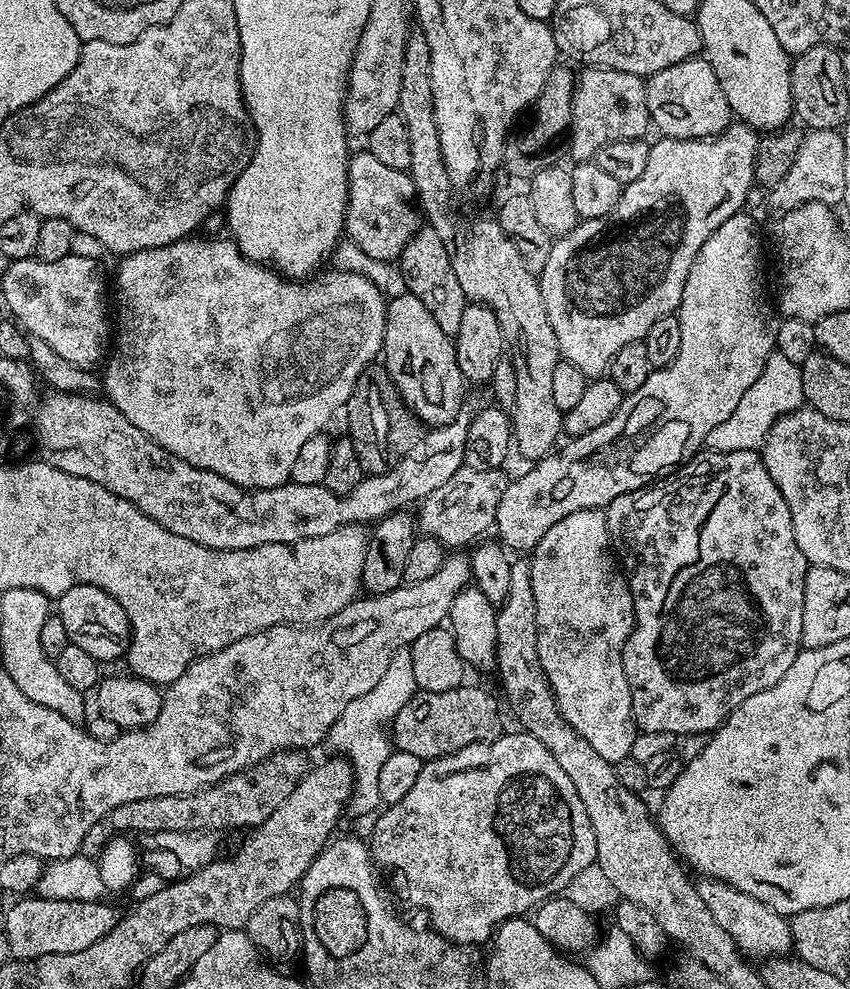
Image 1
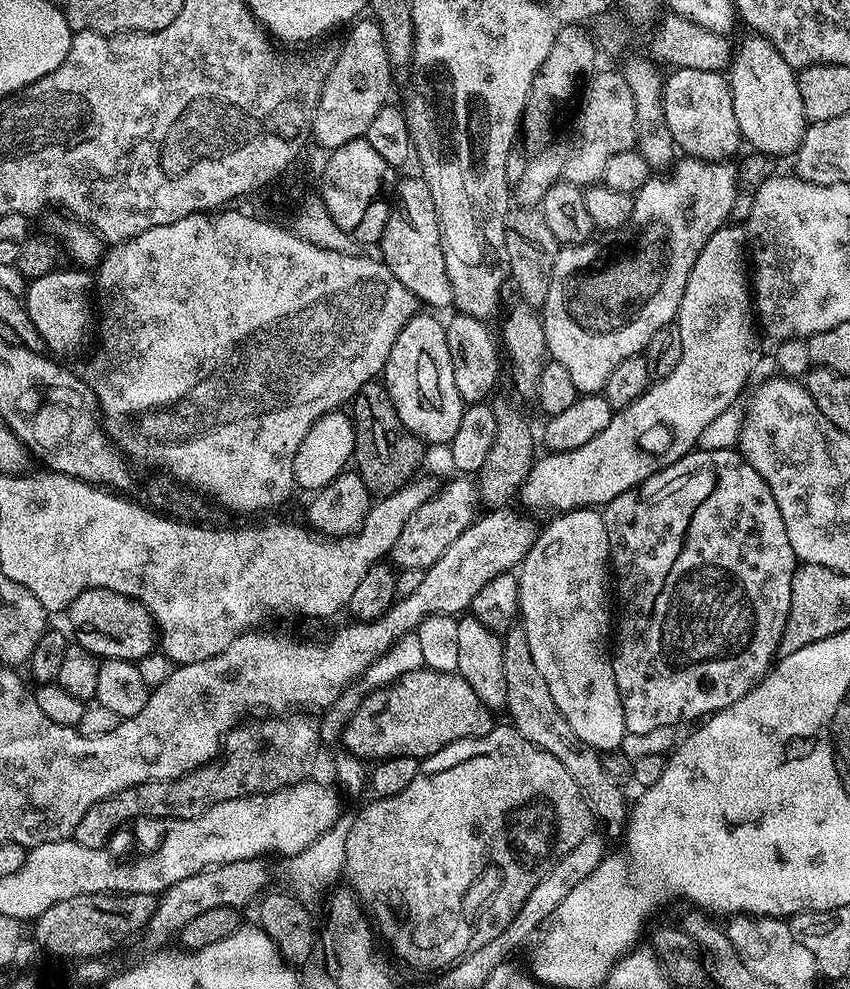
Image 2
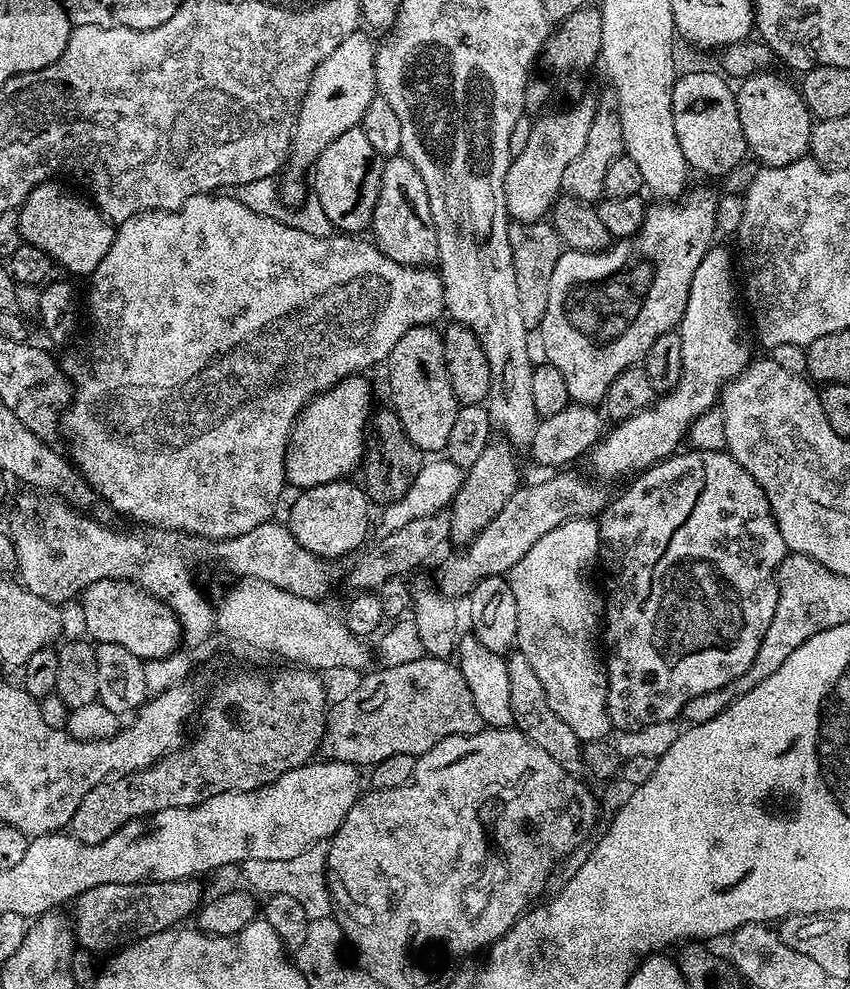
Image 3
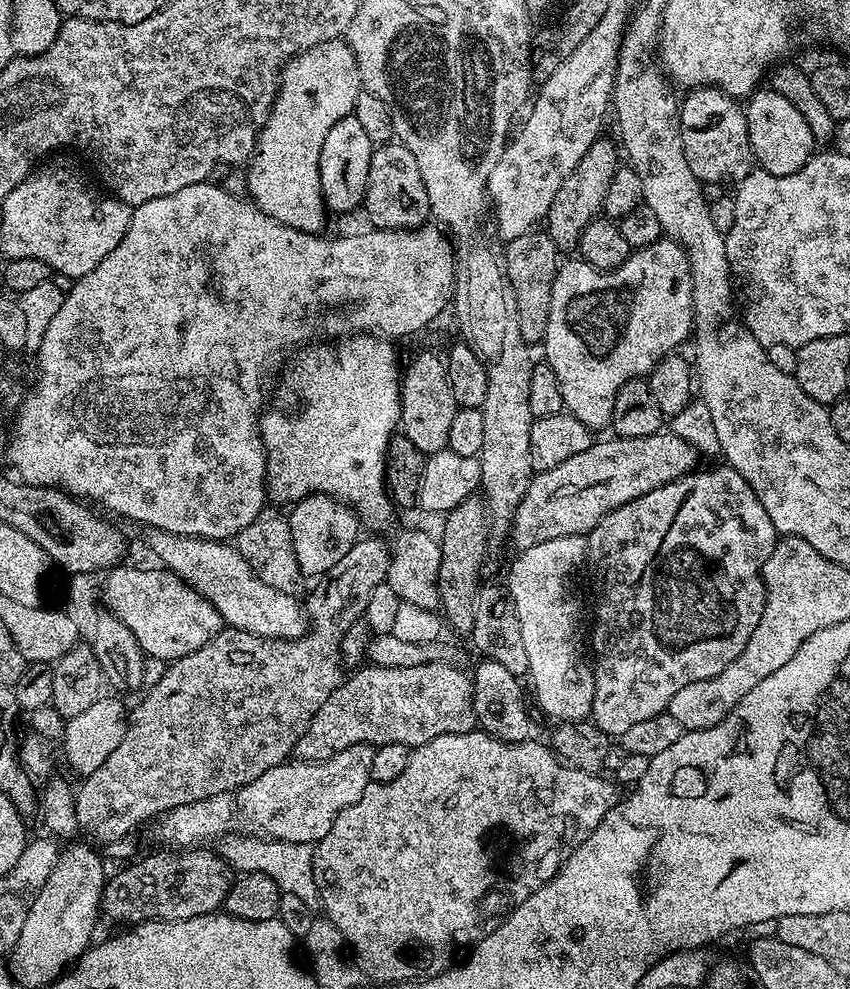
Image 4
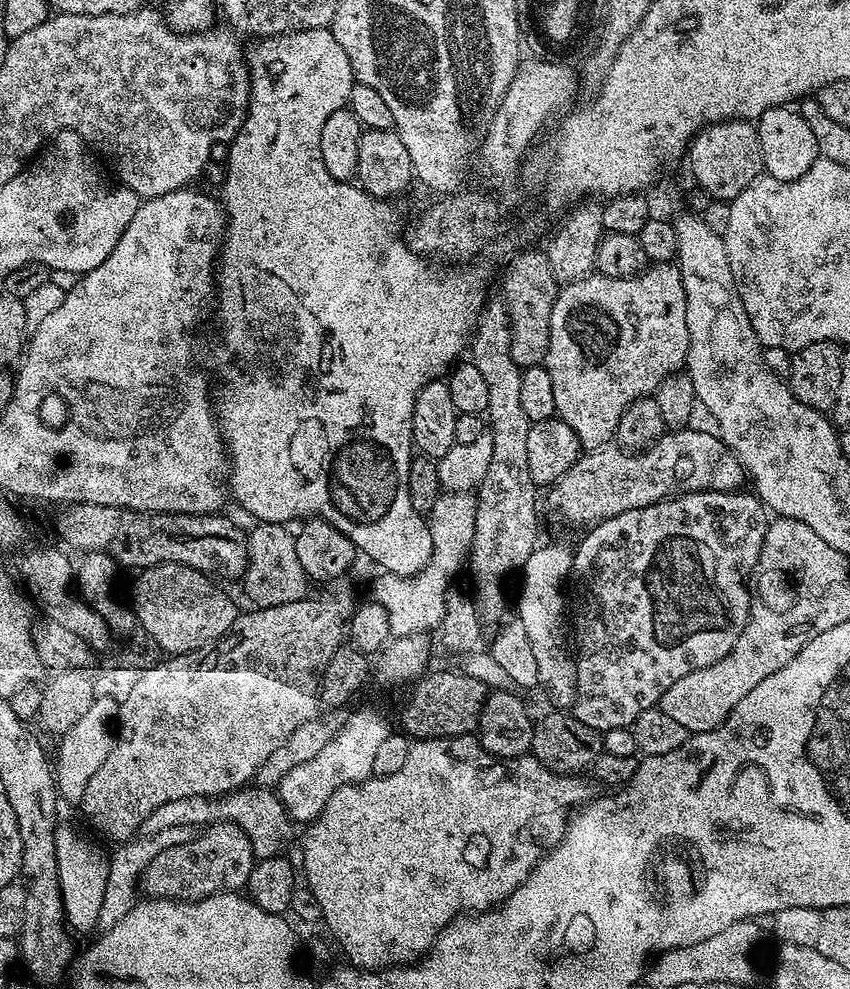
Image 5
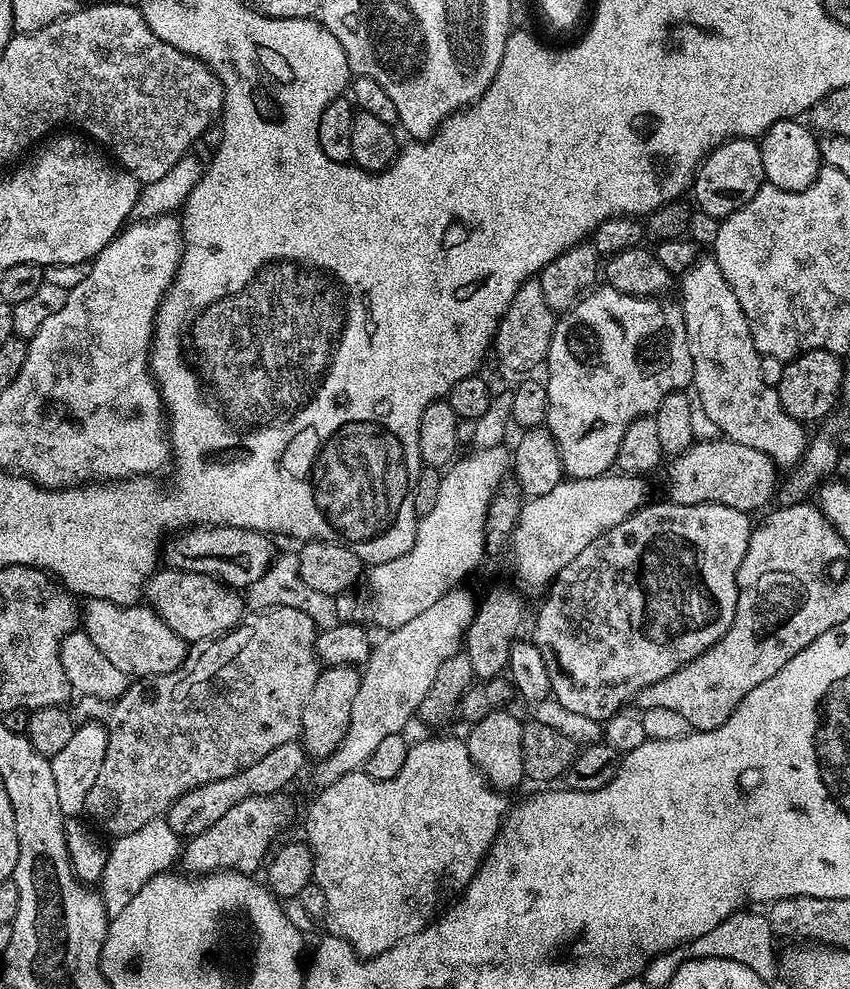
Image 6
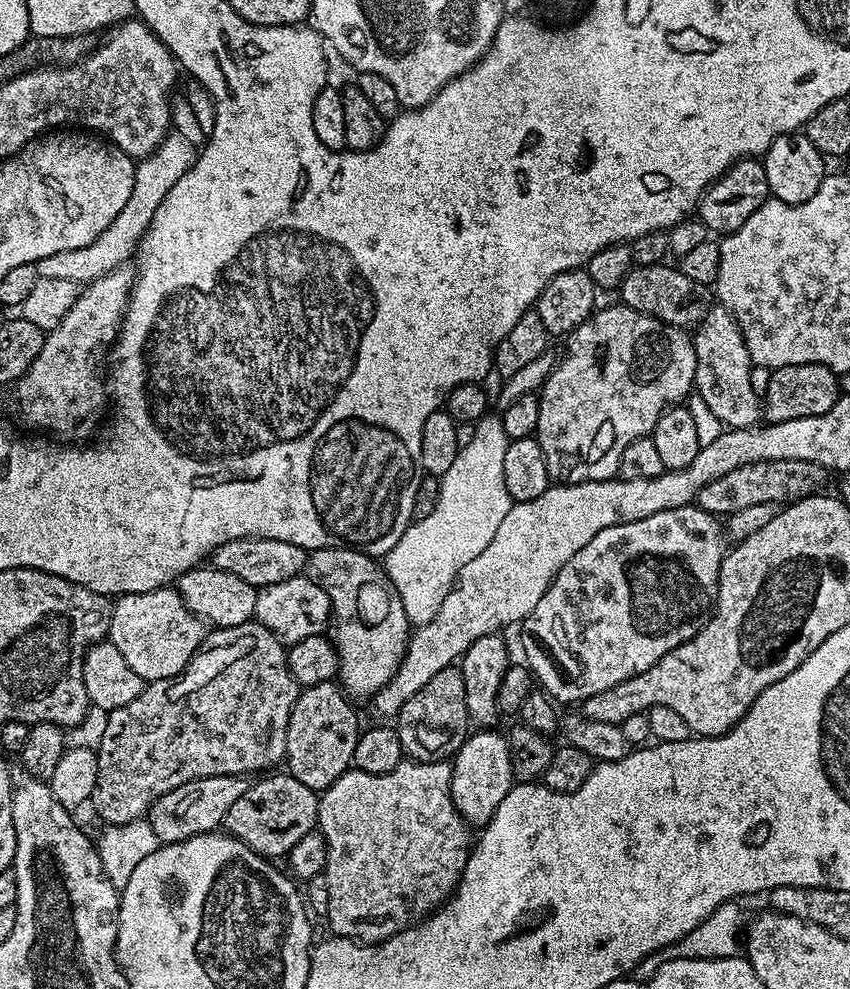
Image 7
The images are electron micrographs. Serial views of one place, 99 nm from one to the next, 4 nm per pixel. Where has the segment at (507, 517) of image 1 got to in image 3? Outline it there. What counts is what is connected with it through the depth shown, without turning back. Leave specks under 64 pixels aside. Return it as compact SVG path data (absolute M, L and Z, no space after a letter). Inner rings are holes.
M719 246L709 248L702 262L698 262L694 282L690 282L686 310L678 325L682 342L682 378L676 388L661 395L650 407L609 427L600 443L592 449L590 460L604 464L610 475L631 477L668 459L681 447L680 443L685 443L694 418L717 407L724 385L748 367L748 340L744 337L740 312L736 309L738 284L732 281L732 268L734 272L733 253L731 256Z

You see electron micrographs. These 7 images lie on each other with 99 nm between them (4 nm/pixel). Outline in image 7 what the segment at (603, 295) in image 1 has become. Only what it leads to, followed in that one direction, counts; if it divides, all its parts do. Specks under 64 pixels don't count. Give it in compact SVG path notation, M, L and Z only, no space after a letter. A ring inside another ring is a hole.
M613 302L609 308L597 307L596 311L588 317L582 326L578 326L573 332L568 333L563 341L565 356L557 359L552 373L544 380L544 385L540 388L540 409L538 410L538 426L536 427L535 440L538 446L542 446L542 454L546 458L546 470L549 481L556 484L581 484L587 480L610 480L619 473L622 450L630 446L639 436L651 436L654 426L664 409L669 406L679 405L687 401L693 391L696 382L696 355L692 345L693 337L685 329L675 328L650 314L642 314L638 310L628 308L626 305Z

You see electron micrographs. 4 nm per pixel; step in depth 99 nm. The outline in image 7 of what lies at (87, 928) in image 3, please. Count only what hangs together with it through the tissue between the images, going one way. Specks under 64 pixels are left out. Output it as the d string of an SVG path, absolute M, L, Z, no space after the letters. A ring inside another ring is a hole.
M264 774L257 779L261 779L257 784L256 781L249 783L246 794L242 794L242 798L238 798L238 802L234 802L234 806L230 806L230 814L226 814L223 827L228 835L238 837L243 844L253 848L259 856L284 858L294 846L294 842L299 842L304 835L310 834L317 827L316 819L318 818L320 798L313 788L302 786L302 782L298 782L298 778L294 778L291 774L272 775L276 774Z

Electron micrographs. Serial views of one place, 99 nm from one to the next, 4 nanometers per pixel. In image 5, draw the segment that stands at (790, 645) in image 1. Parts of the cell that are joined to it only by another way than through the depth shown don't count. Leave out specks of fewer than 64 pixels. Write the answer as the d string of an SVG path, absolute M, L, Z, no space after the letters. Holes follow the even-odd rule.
M737 490L734 492L687 492L684 496L674 496L657 504L642 506L638 510L626 510L626 514L618 514L609 520L602 520L598 524L591 525L585 531L588 533L585 534L584 541L578 546L575 545L572 553L572 571L570 573L570 588L572 584L573 590L576 591L576 640L580 643L580 653L577 651L574 656L576 662L576 699L570 712L571 715L578 718L578 722L590 726L595 732L601 734L606 730L614 730L615 728L631 728L632 723L638 718L638 714L642 714L646 710L659 705L662 694L666 694L666 690L670 690L670 686L674 686L674 682L678 682L678 678L686 678L686 674L694 674L694 670L702 670L706 666L714 666L714 662L726 658L726 654L730 654L730 650L734 650L734 642L738 642L738 638L742 634L750 614L750 598L752 594L749 585L746 583L746 578L751 577L754 566L758 562L758 554L762 554L762 542L766 538L769 519L769 513L766 511L763 502L748 490Z

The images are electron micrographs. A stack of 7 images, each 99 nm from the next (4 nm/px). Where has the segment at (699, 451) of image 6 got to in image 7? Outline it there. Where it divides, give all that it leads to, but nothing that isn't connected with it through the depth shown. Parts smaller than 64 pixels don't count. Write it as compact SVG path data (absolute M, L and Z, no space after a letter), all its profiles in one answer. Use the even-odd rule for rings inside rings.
M797 460L754 462L748 466L738 466L738 470L730 470L730 474L722 474L720 478L714 478L714 482L710 482L708 486L702 486L702 490L696 495L695 503L702 510L724 518L746 506L761 505L766 502L784 504L793 500L801 500L804 496L811 496L819 489L816 487L823 482L824 476L826 476L825 469L810 462L798 462Z

